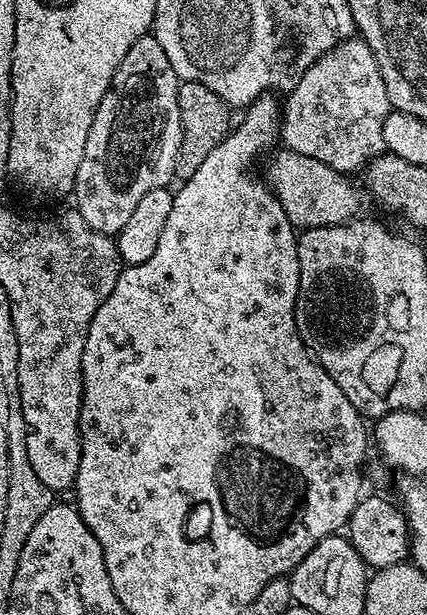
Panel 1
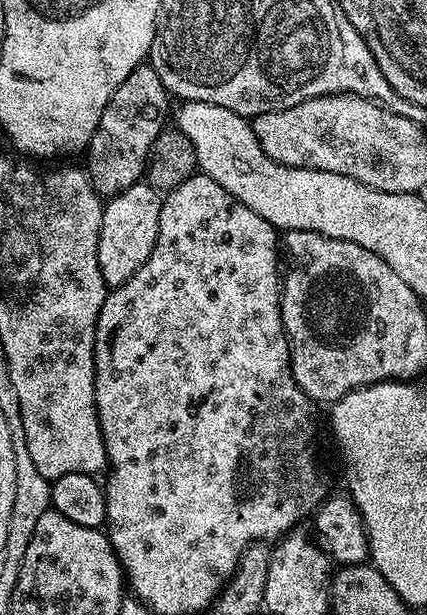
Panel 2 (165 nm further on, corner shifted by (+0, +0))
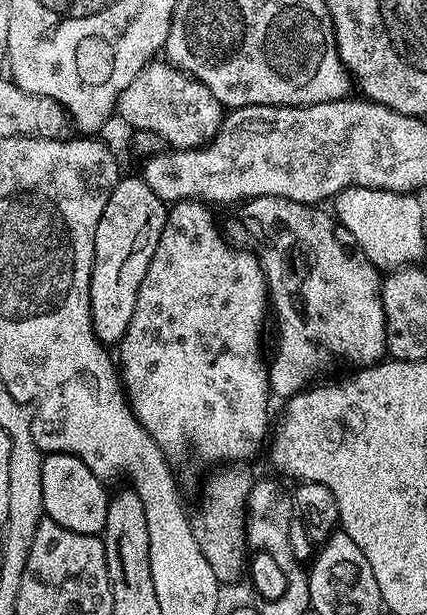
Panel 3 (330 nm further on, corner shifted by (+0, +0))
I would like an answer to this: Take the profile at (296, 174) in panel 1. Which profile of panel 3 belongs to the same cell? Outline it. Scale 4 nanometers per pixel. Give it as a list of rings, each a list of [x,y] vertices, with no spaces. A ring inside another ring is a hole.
[[[156,58],[142,69],[130,86],[126,86],[126,90],[122,90],[114,108],[130,129],[154,131],[165,145],[177,149],[199,148],[213,140],[220,129],[224,107],[206,86],[163,59]]]

